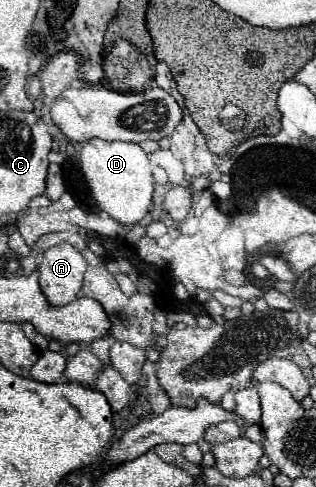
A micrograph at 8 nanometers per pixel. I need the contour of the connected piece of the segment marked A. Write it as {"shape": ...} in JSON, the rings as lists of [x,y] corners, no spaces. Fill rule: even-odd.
{"shape":[[[57,244],[43,252],[39,262],[39,286],[53,306],[65,306],[81,292],[87,260],[71,244]]]}

